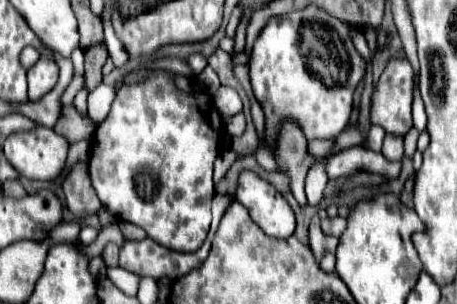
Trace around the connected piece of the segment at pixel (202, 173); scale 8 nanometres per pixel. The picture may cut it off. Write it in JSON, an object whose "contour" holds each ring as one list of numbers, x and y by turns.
{"contour":[[154,71,146,81,118,91,108,117,96,127,88,163,92,187,102,205,122,221,134,223,156,243,174,251,198,249,210,229,210,201,214,197,212,169,220,155,222,119,208,93,182,93,164,71]]}

